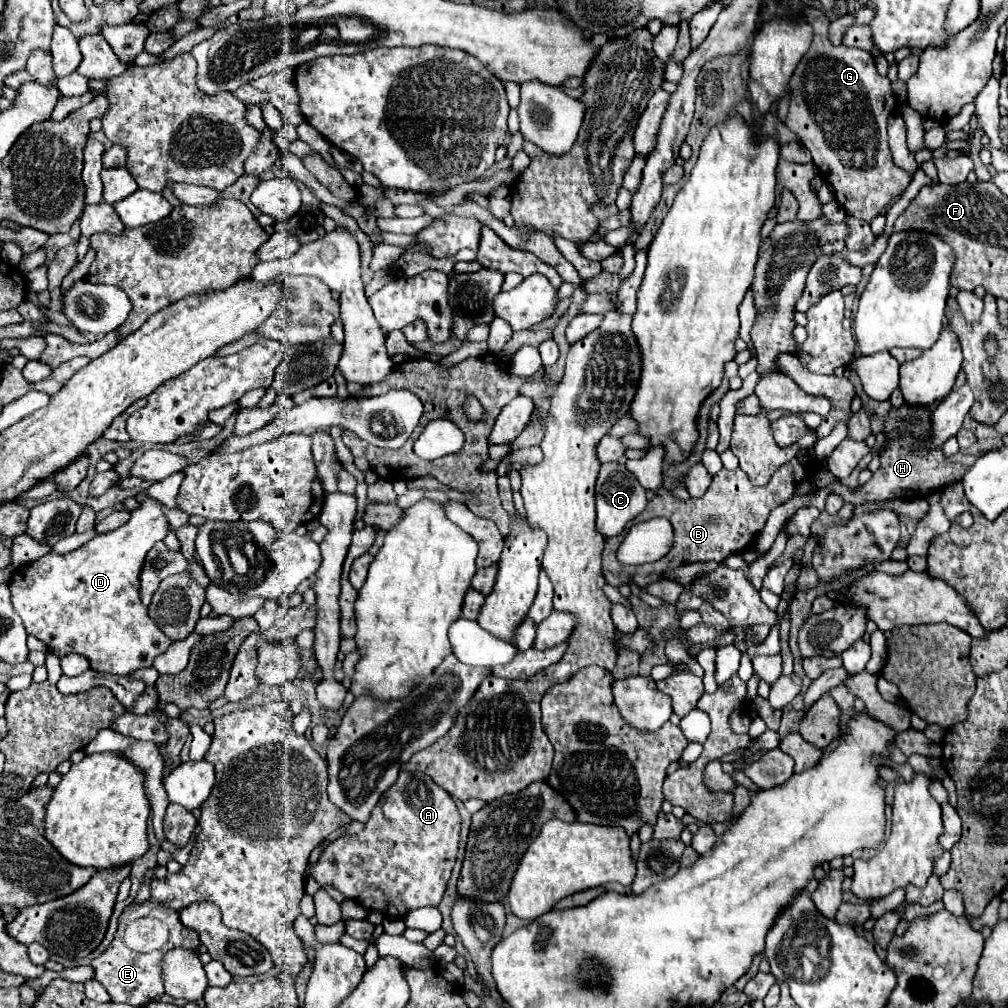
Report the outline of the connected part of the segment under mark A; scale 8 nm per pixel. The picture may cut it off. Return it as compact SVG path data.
M399 772L393 788L389 788L375 806L365 830L357 836L339 836L331 842L311 872L321 886L337 888L347 900L353 900L367 910L377 910L387 918L405 918L407 912L415 908L439 906L457 860L459 838L461 814L449 792L433 784L425 774Z

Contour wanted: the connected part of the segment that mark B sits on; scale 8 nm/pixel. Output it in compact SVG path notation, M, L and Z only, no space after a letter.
M793 458L791 462L783 464L775 472L771 482L763 488L755 488L753 484L749 484L747 474L741 468L721 470L719 474L715 474L713 482L703 498L677 500L665 488L661 488L659 494L647 504L647 508L637 518L649 520L653 516L665 516L673 524L673 530L675 530L673 548L669 550L667 556L663 556L657 562L643 564L643 566L625 566L617 560L617 548L621 546L621 534L617 538L607 538L605 550L603 550L603 576L605 576L607 584L611 584L611 586L637 584L643 588L651 582L661 580L665 572L675 570L679 566L685 566L691 562L701 562L701 560L723 562L731 554L743 552L749 544L755 542L755 536L763 530L769 512L793 496L797 484L807 478L807 472L809 472L807 466L801 464L797 458Z

